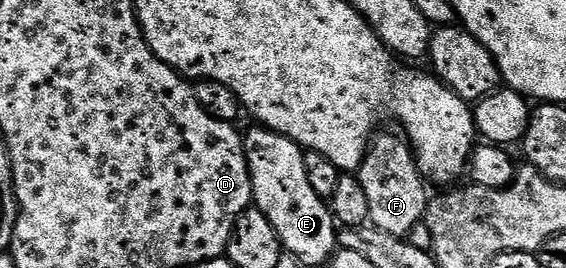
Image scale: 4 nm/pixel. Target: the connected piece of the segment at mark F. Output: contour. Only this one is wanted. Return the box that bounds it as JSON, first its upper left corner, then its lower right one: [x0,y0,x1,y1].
[356,133,428,239]

